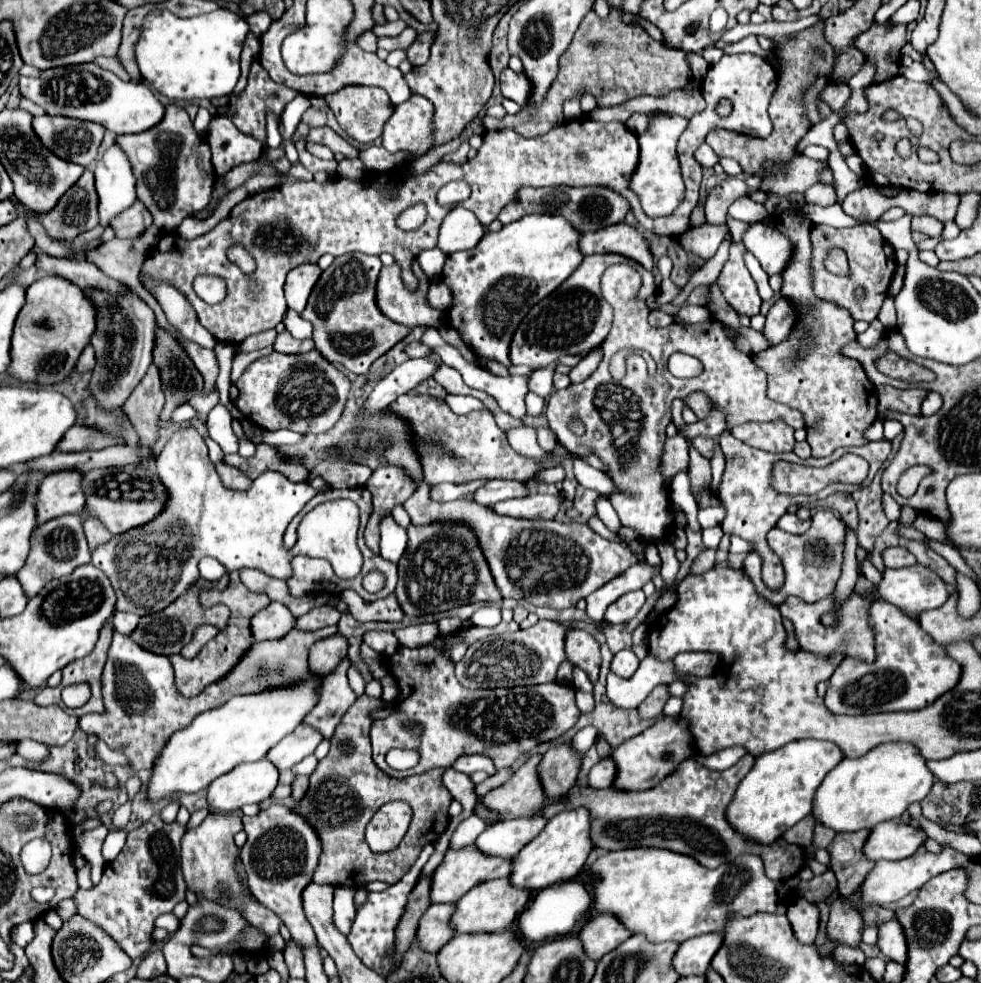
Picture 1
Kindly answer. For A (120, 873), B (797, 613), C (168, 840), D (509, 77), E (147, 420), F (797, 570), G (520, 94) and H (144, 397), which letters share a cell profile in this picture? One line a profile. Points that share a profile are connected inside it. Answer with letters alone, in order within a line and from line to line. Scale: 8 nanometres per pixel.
A C
B
D G
E H
F

